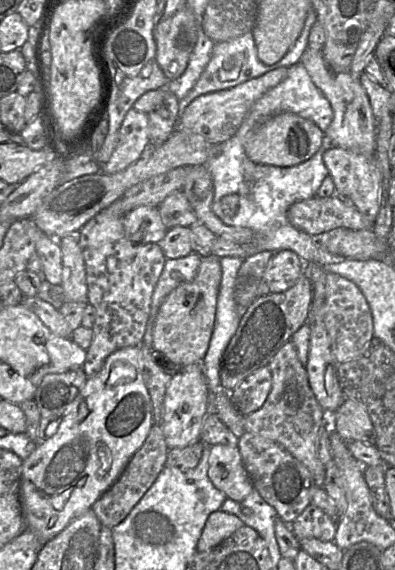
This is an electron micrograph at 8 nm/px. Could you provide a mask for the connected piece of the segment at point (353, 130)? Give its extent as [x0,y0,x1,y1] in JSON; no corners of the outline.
[300,47,377,154]

